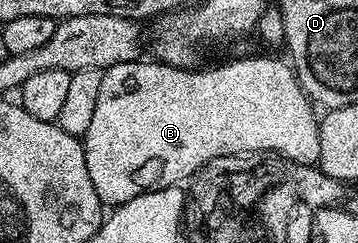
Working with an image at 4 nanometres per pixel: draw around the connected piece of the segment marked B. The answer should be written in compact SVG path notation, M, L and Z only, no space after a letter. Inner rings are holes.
M285 58L282 59L238 59L235 63L226 63L223 67L212 68L211 71L169 67L166 63L157 61L122 63L103 70L100 81L100 97L96 101L92 122L88 124L88 133L84 137L88 177L92 177L92 185L96 185L96 193L101 197L103 204L127 203L149 191L159 191L165 187L185 184L185 179L190 174L191 178L195 173L203 170L208 161L225 155L243 155L246 151L255 153L273 151L274 154L283 155L285 159L290 159L299 165L317 164L320 157L320 133L318 132L320 119L317 114L314 116L315 108L307 99L306 94L302 92L302 86L298 84L298 79L294 75L293 66Z

